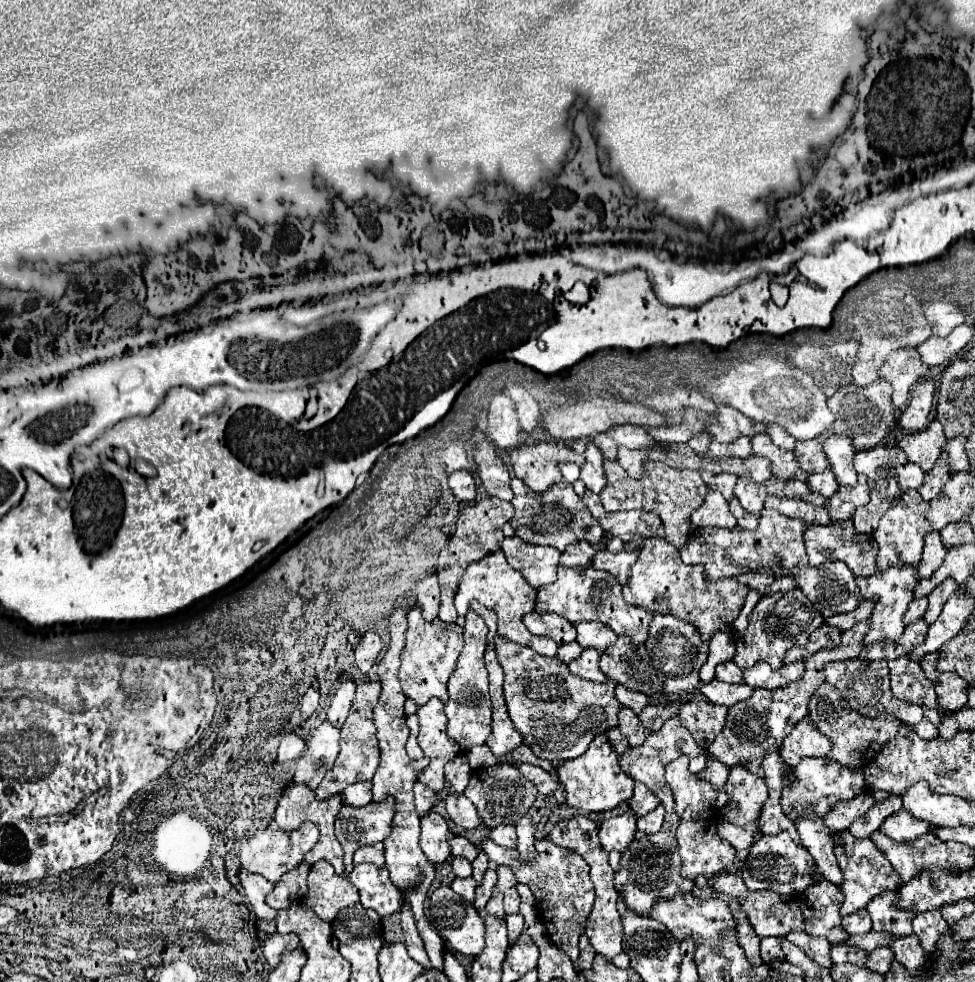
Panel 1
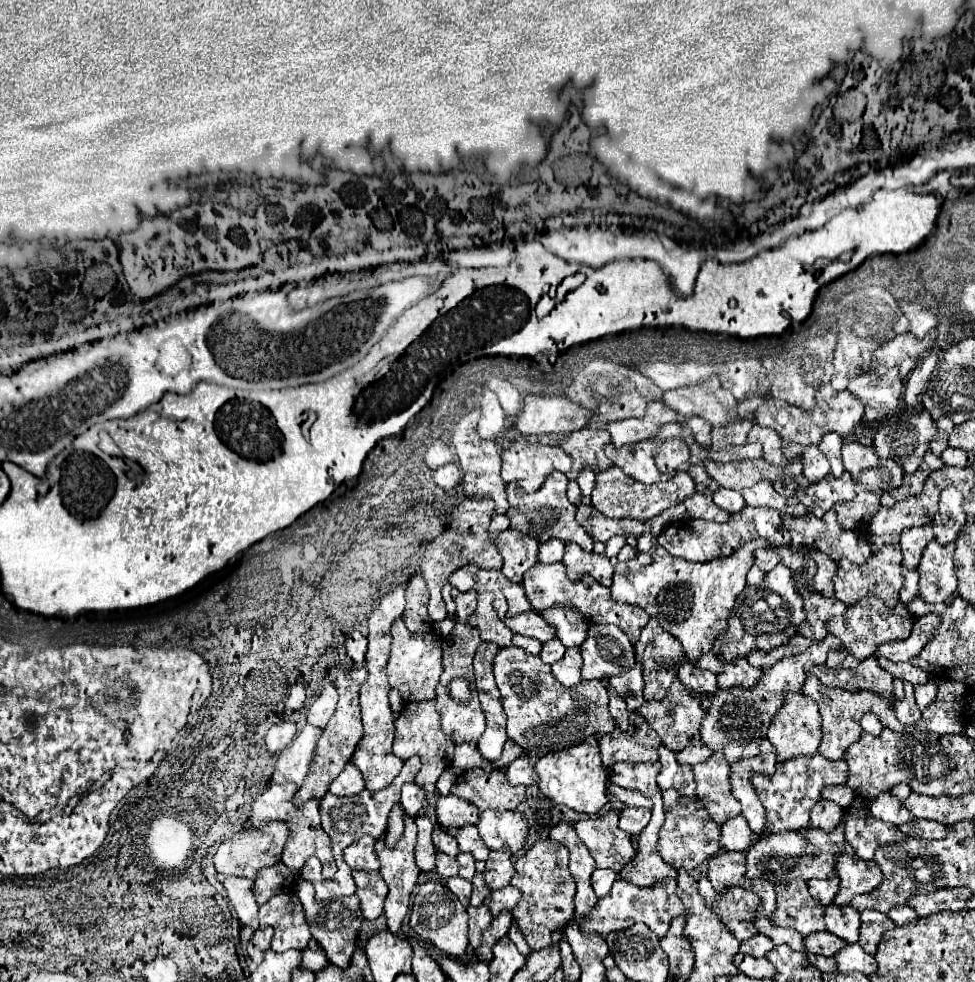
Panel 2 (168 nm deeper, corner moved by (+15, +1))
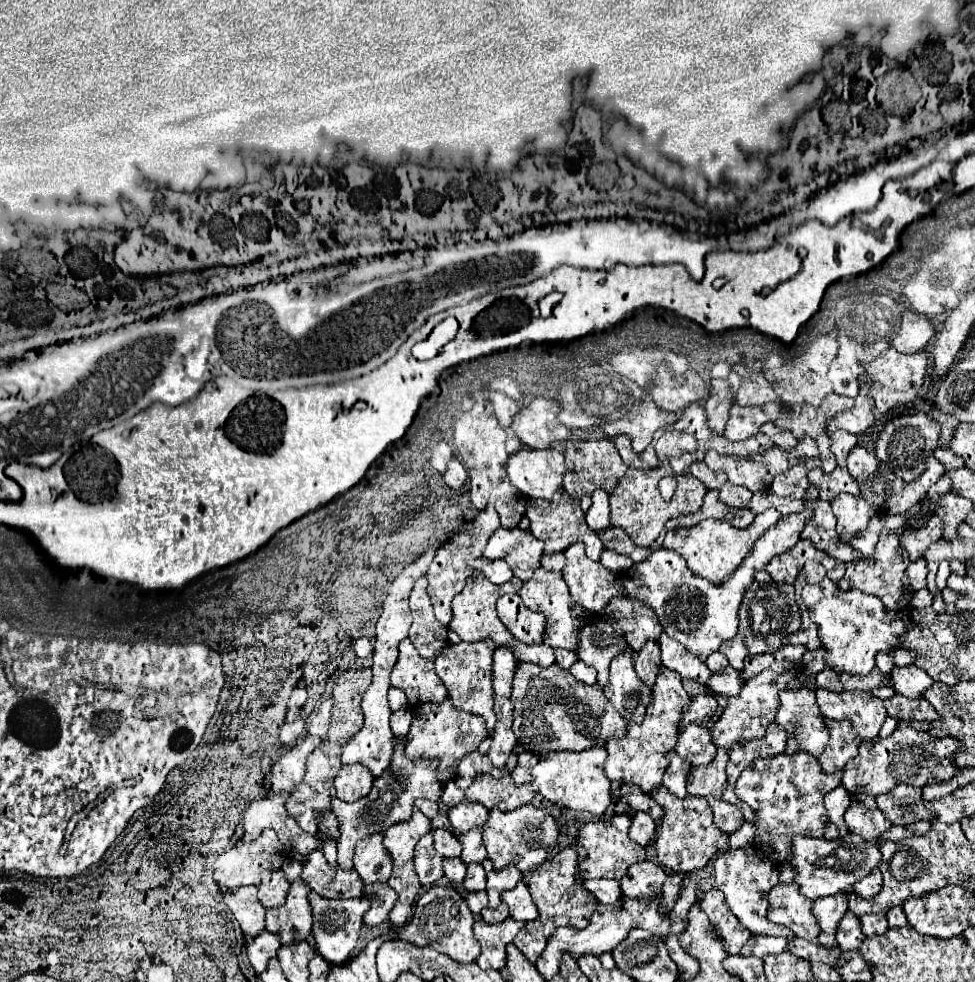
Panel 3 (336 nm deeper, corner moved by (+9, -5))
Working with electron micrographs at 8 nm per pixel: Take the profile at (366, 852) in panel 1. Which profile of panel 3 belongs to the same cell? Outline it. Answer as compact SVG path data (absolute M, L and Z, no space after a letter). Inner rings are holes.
M373 833L361 839L355 847L353 863L365 885L387 883L387 879L391 877L393 861L391 861L391 855L383 847L383 835Z

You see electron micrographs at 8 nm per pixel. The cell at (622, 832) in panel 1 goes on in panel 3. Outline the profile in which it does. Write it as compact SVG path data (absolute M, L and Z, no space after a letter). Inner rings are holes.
M615 815L607 821L591 821L587 823L577 837L577 843L587 851L583 859L583 879L591 877L605 877L605 879L621 879L627 873L629 865L641 863L645 859L645 849L629 839L627 831L631 827L629 815Z

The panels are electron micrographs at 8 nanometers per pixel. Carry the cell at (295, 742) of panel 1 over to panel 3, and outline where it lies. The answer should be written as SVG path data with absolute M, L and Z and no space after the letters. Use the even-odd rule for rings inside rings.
M295 719L293 723L283 723L281 727L281 743L285 745L293 745L305 731L305 723L303 719Z

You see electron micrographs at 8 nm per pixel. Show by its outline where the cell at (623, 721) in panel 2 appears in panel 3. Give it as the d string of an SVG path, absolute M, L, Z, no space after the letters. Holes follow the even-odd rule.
M627 647L625 653L613 657L609 683L605 685L605 697L627 721L641 723L645 709L651 703L651 689L639 681L633 665L633 653L635 651Z

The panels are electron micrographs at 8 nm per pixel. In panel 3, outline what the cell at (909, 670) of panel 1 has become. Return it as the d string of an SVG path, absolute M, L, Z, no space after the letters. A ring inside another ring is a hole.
M907 665L907 667L895 667L891 673L893 679L893 689L909 699L921 697L921 693L933 683L933 679L919 669L917 665Z

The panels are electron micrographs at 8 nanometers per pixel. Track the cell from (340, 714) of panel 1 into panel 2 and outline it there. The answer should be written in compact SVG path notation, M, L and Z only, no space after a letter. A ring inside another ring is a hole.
M329 683L321 695L315 699L315 703L309 707L307 711L307 721L315 727L325 727L329 723L329 719L333 717L333 711L335 711L335 705L337 705L337 689L333 683Z

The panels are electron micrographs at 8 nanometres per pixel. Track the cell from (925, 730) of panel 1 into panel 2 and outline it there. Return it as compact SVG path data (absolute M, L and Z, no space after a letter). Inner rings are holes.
M905 683L905 699L895 703L895 715L903 725L915 725L921 719L921 711L913 699L913 685Z

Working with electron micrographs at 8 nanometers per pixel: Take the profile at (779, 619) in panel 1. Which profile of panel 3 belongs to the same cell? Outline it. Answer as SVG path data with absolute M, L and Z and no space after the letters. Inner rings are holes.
M753 581L745 591L739 609L739 631L733 639L729 639L729 643L725 641L719 651L729 659L731 667L741 671L745 657L777 651L787 641L787 637L799 629L799 625L801 625L801 615L795 603L793 585L775 583L775 581L771 583Z

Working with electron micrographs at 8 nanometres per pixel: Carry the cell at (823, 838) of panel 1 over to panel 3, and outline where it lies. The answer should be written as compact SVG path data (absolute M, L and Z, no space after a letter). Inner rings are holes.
M843 893L835 897L821 897L813 903L813 915L821 927L817 941L825 947L835 947L835 929L847 911L847 899Z

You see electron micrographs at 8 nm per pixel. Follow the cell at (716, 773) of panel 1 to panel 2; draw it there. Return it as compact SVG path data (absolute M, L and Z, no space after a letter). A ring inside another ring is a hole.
M693 737L691 743L677 753L677 761L681 765L697 765L701 761L707 761L713 755L713 751L709 751L709 747L705 747L705 743L699 737Z

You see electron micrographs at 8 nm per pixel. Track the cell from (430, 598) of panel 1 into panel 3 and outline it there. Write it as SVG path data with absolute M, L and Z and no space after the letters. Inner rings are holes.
M421 577L409 597L409 607L413 613L413 625L409 629L409 639L425 659L435 659L447 645L447 627L439 623L433 615L433 607L427 595L427 579Z

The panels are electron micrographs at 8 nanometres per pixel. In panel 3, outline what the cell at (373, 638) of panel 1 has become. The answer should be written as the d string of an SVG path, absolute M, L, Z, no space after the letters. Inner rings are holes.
M359 637L359 639L355 641L355 645L353 645L353 651L355 651L355 653L357 653L357 657L361 657L361 659L369 657L369 655L371 655L371 651L373 651L371 641L369 641L367 637Z

